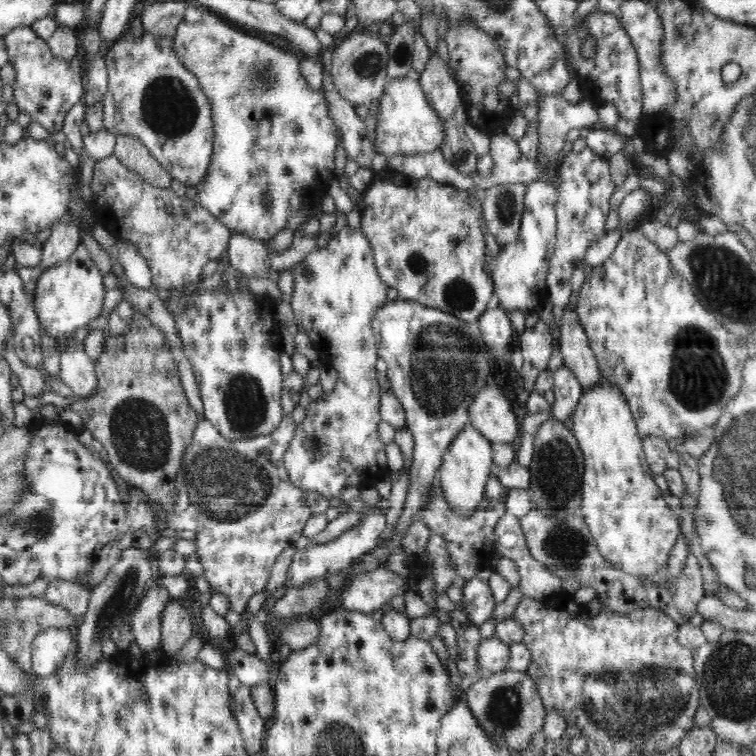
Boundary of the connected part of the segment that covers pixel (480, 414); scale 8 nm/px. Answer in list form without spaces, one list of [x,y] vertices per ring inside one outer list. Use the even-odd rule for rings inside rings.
[[[496,385],[484,386],[472,400],[470,424],[491,442],[506,444],[519,441],[521,424],[508,398]]]

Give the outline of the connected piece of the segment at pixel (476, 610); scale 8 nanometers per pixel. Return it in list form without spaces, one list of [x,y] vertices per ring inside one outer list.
[[[474,576],[465,582],[460,608],[468,615],[468,622],[480,626],[495,610],[496,599],[489,582]]]

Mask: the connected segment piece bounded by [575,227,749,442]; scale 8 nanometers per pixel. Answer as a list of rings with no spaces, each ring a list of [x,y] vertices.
[[[628,228],[621,233],[621,238],[617,242],[616,248],[612,256],[606,262],[593,268],[590,275],[586,277],[584,284],[580,288],[579,299],[575,308],[579,317],[579,322],[588,335],[588,345],[594,351],[594,357],[598,367],[600,367],[601,376],[604,379],[614,383],[618,389],[624,393],[630,411],[634,415],[636,428],[640,438],[644,442],[649,441],[650,436],[660,437],[666,442],[671,438],[676,437],[693,437],[708,426],[713,424],[721,417],[724,407],[740,390],[743,383],[742,369],[745,365],[745,360],[749,356],[748,345],[749,341],[746,337],[738,336],[730,333],[724,326],[719,324],[713,312],[706,310],[705,306],[696,298],[690,283],[674,269],[667,253],[664,253],[656,244],[652,243],[640,230],[640,228]]]

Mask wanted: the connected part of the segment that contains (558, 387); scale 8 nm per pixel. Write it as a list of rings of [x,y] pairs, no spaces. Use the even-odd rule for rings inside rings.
[[[564,364],[554,370],[553,379],[555,401],[551,408],[550,418],[560,419],[564,423],[566,418],[573,414],[583,390],[578,377],[572,374],[572,369]]]

